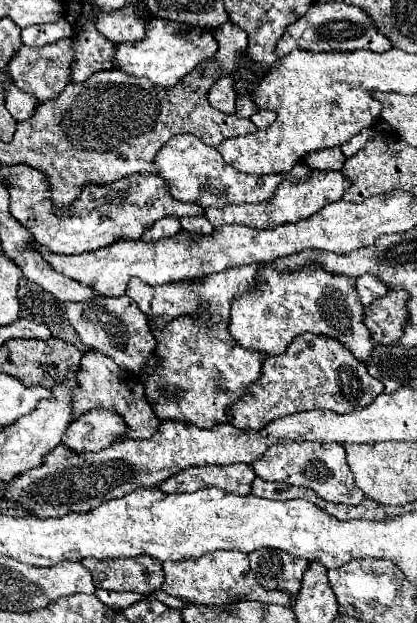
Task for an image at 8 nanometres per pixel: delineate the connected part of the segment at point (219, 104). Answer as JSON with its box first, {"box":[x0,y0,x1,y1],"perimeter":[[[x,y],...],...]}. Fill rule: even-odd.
{"box":[207,76,237,114],"perimeter":[[[223,76],[219,78],[213,88],[207,94],[209,102],[213,108],[225,112],[225,114],[233,114],[235,112],[235,100],[237,100],[237,92],[235,92],[235,80],[231,76]]]}

